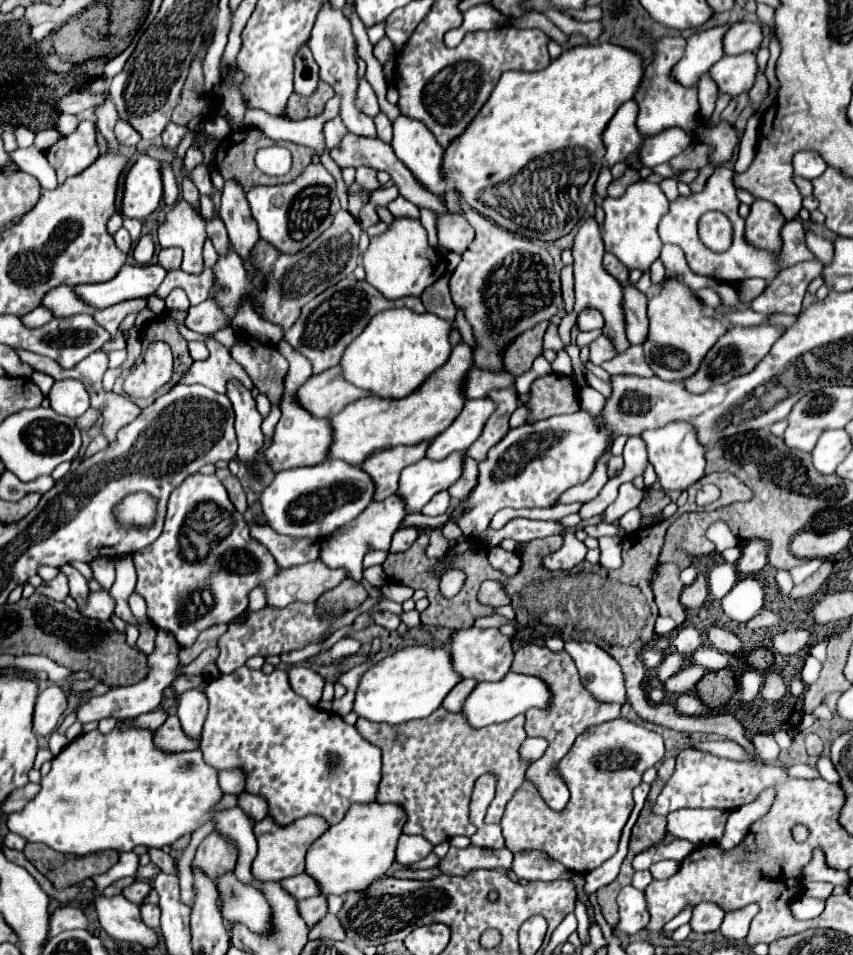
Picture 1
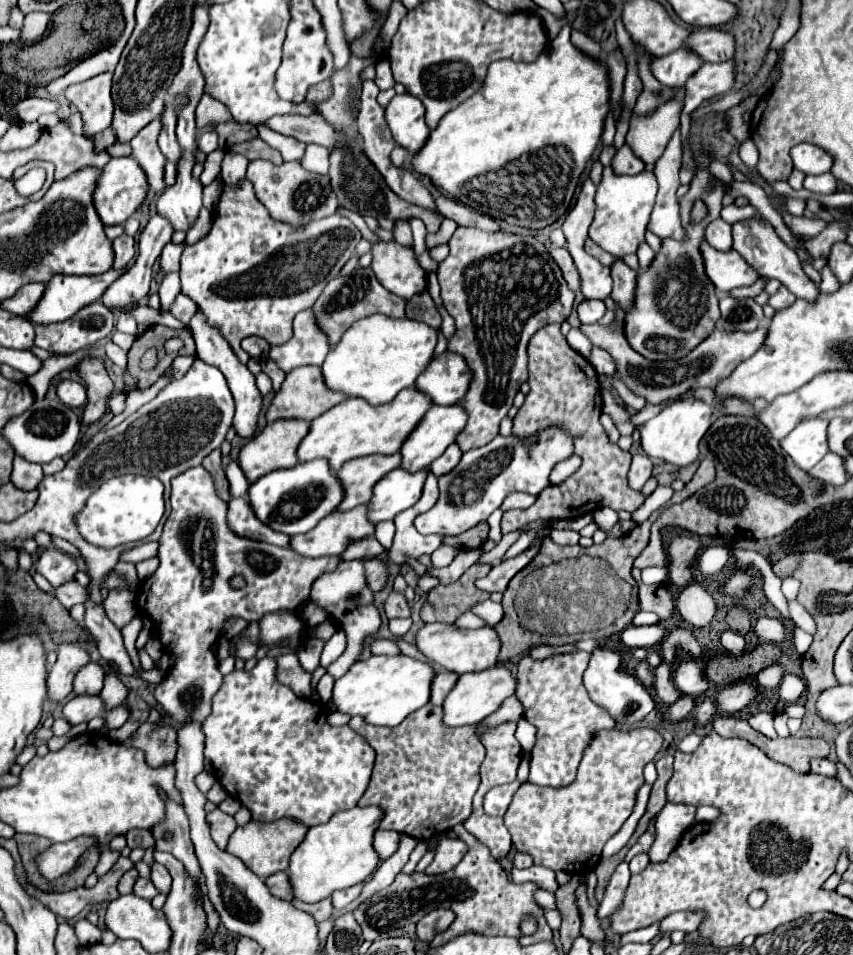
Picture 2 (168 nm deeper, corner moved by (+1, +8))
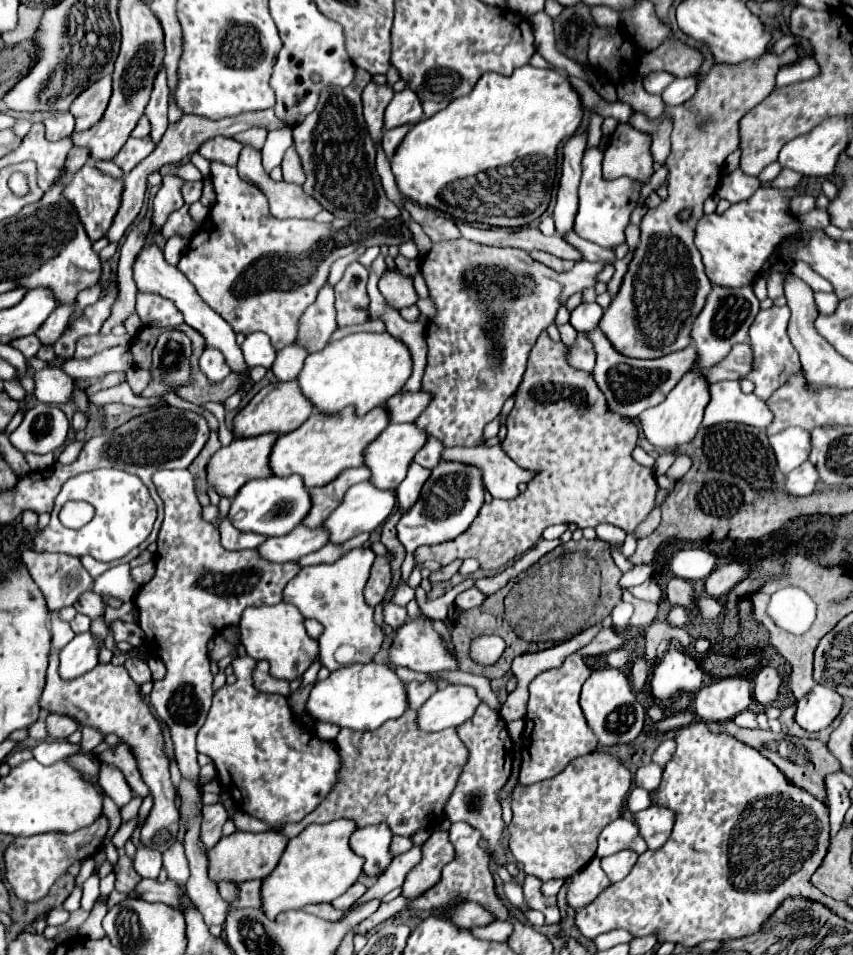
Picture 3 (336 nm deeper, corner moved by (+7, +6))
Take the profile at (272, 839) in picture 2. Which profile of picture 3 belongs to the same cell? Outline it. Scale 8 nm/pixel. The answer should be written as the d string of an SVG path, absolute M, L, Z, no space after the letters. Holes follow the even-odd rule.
M236 830L230 836L224 836L214 848L208 850L208 876L214 882L244 882L244 880L264 880L278 864L284 848L286 848L288 838L284 838L284 834L276 834L276 832L260 832L260 834L252 834L252 832L240 832Z

